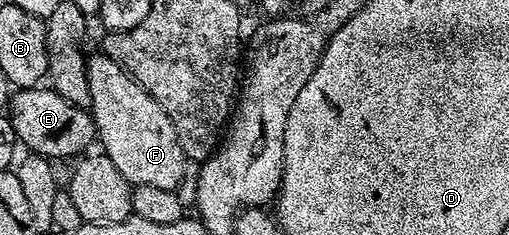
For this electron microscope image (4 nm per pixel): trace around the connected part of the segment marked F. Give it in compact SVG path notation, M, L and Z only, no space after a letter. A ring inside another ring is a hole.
M102 52L90 55L87 62L90 88L90 113L94 118L98 143L102 153L120 170L122 177L132 186L158 186L161 190L175 190L184 175L187 161L177 138L176 128L169 121L164 107L136 82L118 60Z

